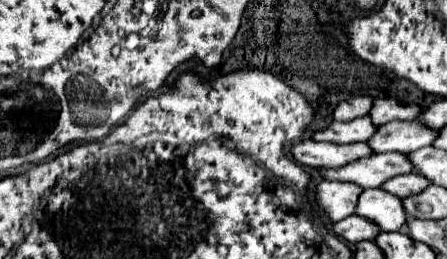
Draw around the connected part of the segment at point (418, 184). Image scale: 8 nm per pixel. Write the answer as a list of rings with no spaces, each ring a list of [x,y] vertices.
[[[409,173],[409,175],[399,175],[399,177],[385,181],[381,189],[405,199],[405,197],[421,193],[421,189],[425,189],[427,185],[431,185],[431,181],[425,181],[425,177],[421,177],[419,173]]]

